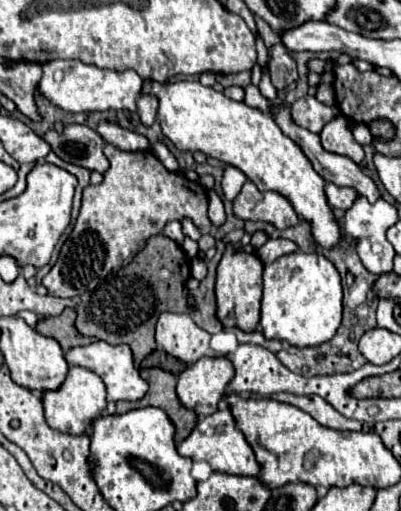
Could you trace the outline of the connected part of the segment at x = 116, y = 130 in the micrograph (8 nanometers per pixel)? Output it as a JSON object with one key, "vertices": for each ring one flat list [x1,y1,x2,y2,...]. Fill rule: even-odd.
{"vertices":[[101,123,97,131,105,139,105,143,109,143,121,151,143,151,149,147,147,137,133,133,129,129,123,129,115,123]]}

